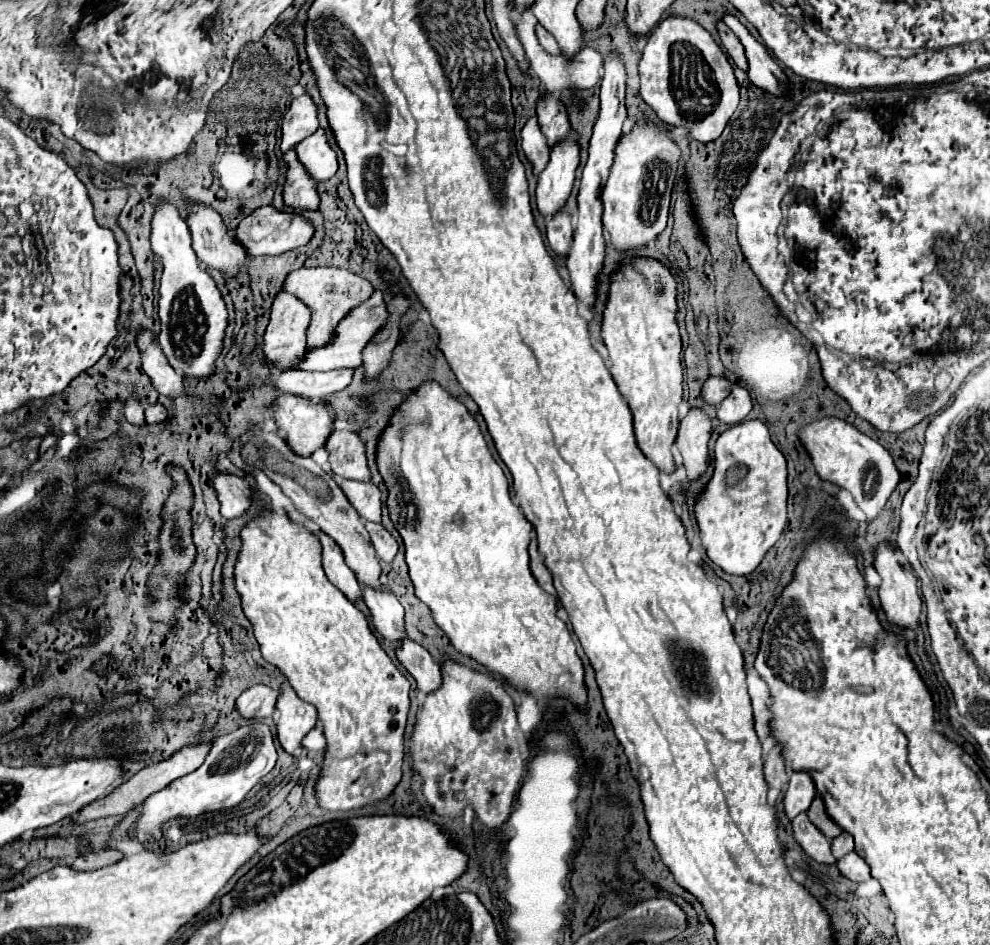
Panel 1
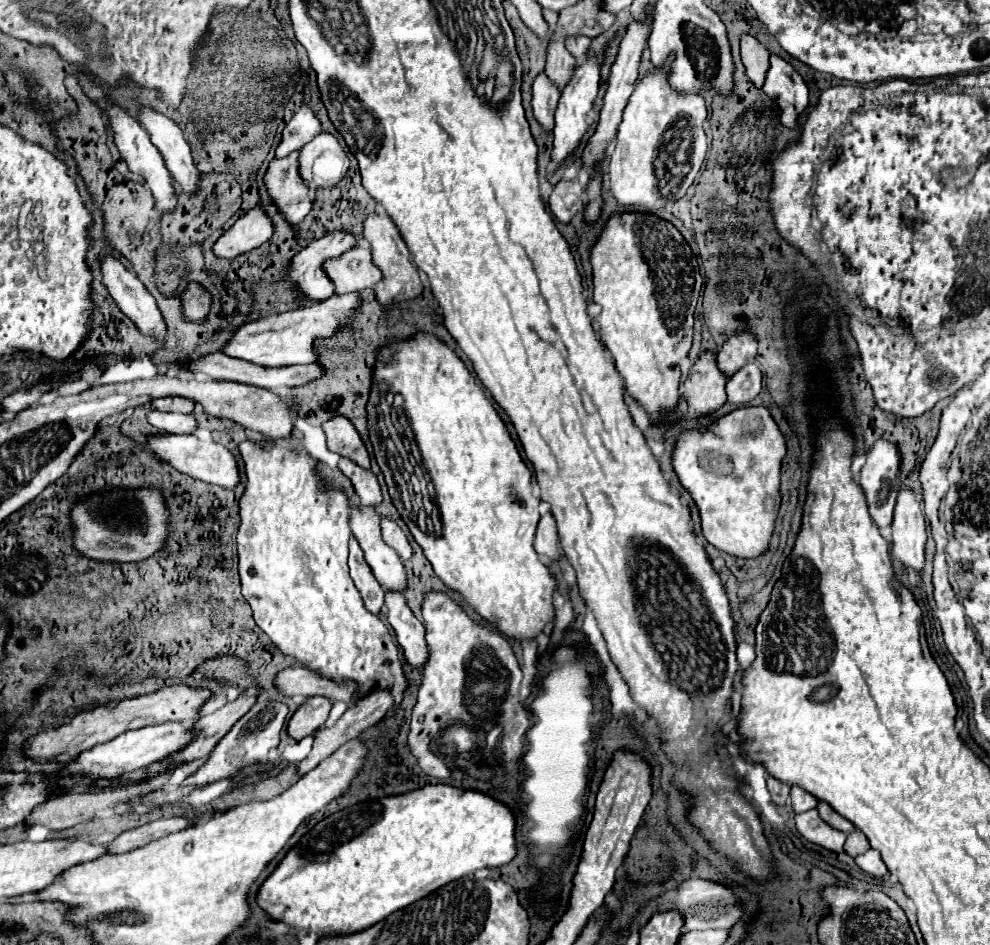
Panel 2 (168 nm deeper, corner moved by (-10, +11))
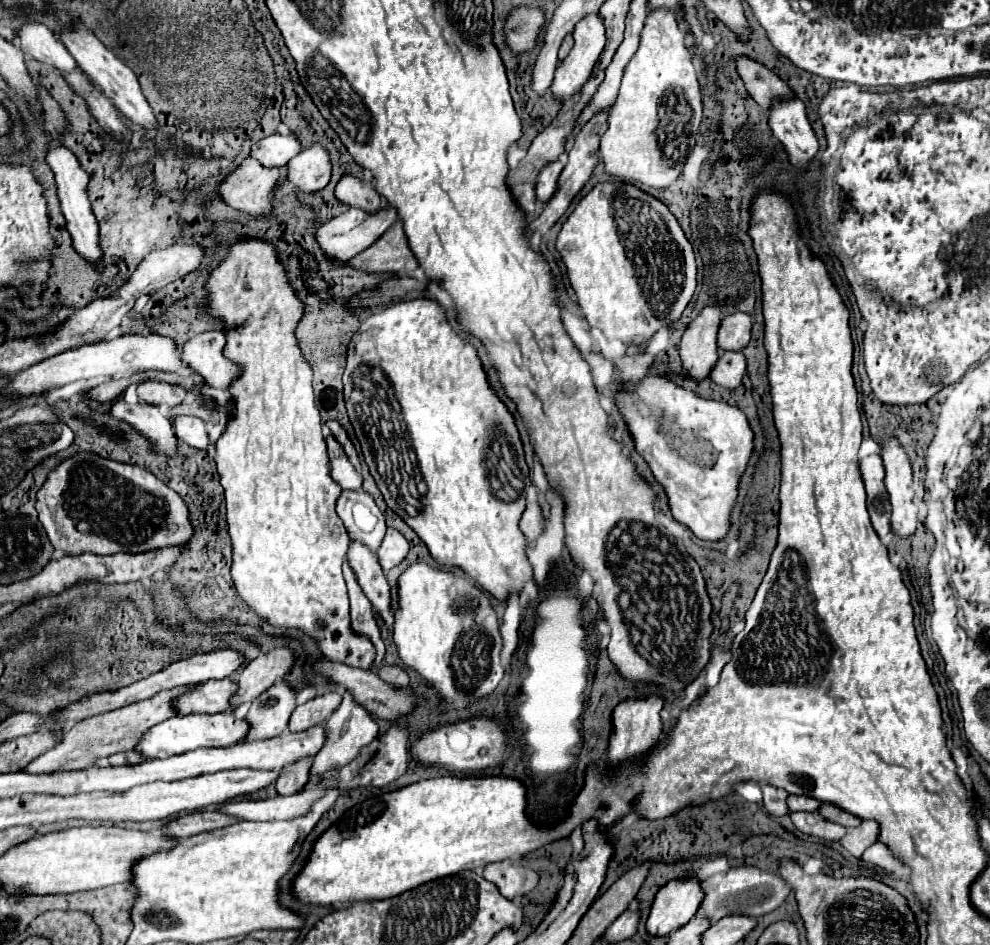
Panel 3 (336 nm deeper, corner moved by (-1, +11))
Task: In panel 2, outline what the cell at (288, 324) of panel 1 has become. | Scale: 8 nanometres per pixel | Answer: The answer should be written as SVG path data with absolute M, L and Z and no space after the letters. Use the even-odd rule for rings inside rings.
M332 231L320 239L310 241L300 253L294 255L290 273L292 281L296 281L300 289L304 289L304 293L316 301L332 297L334 283L326 275L324 263L350 251L358 245L358 241L360 239L348 231Z

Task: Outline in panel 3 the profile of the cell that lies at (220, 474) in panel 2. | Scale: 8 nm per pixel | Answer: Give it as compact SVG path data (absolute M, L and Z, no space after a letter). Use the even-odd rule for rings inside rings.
M119 397L111 403L111 415L129 423L139 435L143 435L157 455L169 459L179 455L179 443L171 431L171 423L165 419L159 407L127 403L123 397Z

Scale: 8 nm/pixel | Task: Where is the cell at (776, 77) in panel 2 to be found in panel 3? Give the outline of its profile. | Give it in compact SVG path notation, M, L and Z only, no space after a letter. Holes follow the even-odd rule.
M791 97L791 101L771 101L769 127L789 153L793 165L805 167L817 153L817 139L799 97Z

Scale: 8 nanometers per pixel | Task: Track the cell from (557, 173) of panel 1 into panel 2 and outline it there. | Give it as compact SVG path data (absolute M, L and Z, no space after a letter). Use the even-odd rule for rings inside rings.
M588 53L574 69L574 75L570 77L570 81L564 85L562 89L562 97L558 101L558 109L556 109L556 125L554 125L554 151L552 151L552 163L558 165L562 163L572 151L576 151L576 147L580 145L584 133L588 131L588 123L586 123L586 115L588 111L594 107L594 99L598 95L598 85L600 81L600 65L598 65L598 55L596 53Z

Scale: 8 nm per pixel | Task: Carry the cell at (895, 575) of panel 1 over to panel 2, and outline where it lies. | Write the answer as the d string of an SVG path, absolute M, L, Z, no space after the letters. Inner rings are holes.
M908 487L900 489L892 521L892 559L894 565L922 571L924 545L928 539L922 503Z

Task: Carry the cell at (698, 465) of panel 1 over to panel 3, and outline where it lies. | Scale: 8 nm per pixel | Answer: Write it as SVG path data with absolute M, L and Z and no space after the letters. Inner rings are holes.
M707 305L685 329L679 355L685 369L685 377L701 383L711 375L715 361L719 359L719 349L715 345L717 329L721 323L721 311L715 305Z

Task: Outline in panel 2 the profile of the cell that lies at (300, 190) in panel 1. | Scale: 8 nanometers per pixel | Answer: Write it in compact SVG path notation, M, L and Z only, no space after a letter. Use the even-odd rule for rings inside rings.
M298 153L272 159L264 175L264 185L272 205L290 225L300 223L310 213L314 193L310 193L298 175Z

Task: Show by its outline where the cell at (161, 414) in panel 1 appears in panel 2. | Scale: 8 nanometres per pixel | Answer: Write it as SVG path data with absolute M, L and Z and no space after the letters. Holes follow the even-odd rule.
M164 397L164 399L154 399L152 407L156 411L176 411L176 413L192 413L194 401L186 397Z

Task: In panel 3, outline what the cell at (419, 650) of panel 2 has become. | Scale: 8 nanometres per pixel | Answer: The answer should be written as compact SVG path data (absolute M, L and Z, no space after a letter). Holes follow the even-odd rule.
M351 543L347 551L347 559L357 575L357 581L363 593L379 611L381 619L385 621L389 629L389 635L393 635L395 615L393 615L393 605L391 605L391 587L387 583L387 577L383 575L383 569L379 569L377 555L373 555L367 547L359 543Z

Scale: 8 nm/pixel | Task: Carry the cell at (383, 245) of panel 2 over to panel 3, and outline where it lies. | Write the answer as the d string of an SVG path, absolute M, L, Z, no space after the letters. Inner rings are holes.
M343 177L335 189L335 195L341 203L349 207L367 209L369 213L379 213L381 209L381 197L377 195L377 191L371 187L365 187L355 177Z

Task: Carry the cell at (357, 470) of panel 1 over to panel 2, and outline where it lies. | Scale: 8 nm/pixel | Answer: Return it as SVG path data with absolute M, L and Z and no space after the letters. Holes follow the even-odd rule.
M332 417L330 421L326 421L322 425L322 429L326 431L330 451L356 461L364 469L370 469L368 451L362 443L360 435L356 433L354 425L346 417Z

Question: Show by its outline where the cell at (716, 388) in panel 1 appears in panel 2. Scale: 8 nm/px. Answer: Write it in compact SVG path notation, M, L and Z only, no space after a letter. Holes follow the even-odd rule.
M734 331L724 341L716 357L718 357L720 369L724 369L724 375L730 377L730 373L740 369L740 365L746 365L750 357L756 357L756 353L758 353L756 335L750 331Z

